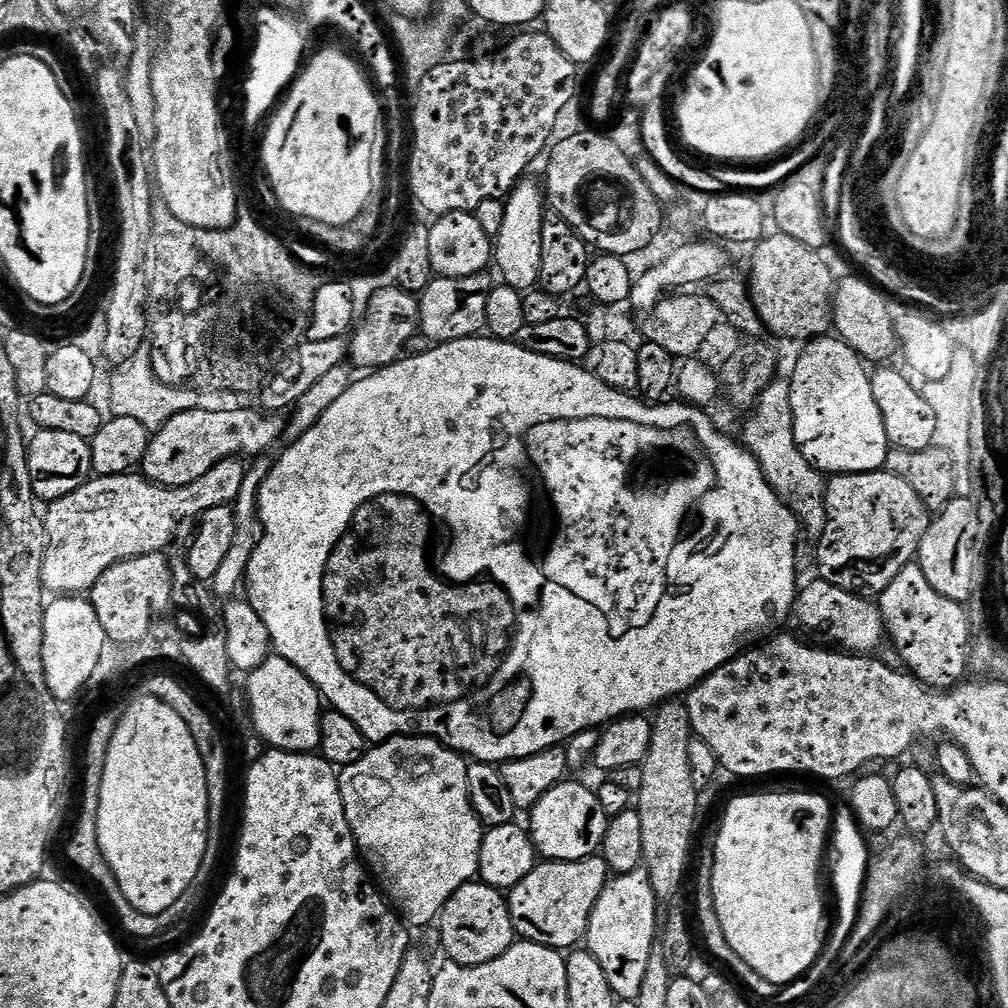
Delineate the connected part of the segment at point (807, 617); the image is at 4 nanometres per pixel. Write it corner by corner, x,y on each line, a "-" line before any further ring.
819,578
813,579
813,584
808,584
799,589
794,609
794,620
797,620
812,636
817,636
817,641
831,646
836,650
843,650
849,654
872,654
880,643
885,643
886,629
884,619
880,617
879,607
871,599
855,596
838,586
828,584

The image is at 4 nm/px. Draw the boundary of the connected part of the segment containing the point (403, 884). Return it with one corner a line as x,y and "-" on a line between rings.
395,736
392,740
384,741
383,744
369,747
360,761
346,766
339,773
340,793
346,810
346,822
350,822
350,830
356,839
356,847
365,865
370,869
371,875
378,881
385,897
413,929
424,928
427,924
435,925
439,921
440,911
446,906
446,902
450,902
450,898
462,886
473,883
480,871
480,851
482,850
486,828
481,824
479,815
471,804
470,794
467,790
469,765
469,761
460,753
448,748
440,741
432,739
430,736

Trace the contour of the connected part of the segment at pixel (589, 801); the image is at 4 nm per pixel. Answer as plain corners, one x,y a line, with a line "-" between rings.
565,782
554,786
550,794
546,794
532,807
530,816
532,842
536,845
537,853
545,861
585,860
603,849
610,817
602,810
596,792
584,784

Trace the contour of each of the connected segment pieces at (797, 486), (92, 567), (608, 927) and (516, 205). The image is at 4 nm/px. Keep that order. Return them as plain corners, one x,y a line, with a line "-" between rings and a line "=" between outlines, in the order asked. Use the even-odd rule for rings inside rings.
776,378
760,396
755,408
747,413
742,443
760,463
760,469
776,491
784,505
796,515
801,525
812,535
819,538
828,521
826,494
828,486
825,473
819,472
802,454
794,438
794,414
790,406
791,383
787,379
=
240,458
223,460
214,466
206,476
198,478
198,482
190,482
181,488
164,488
145,480
140,474
123,476
96,476
74,494
66,494
62,498
51,501
43,513
48,545
44,551
44,561
40,571
40,581
49,593
61,596
75,596
91,593
92,587
114,566
123,560
138,558
146,554
164,552
167,544
180,532
180,527
187,520
195,521
206,510
226,508
235,505
238,490
242,490
242,482
246,471
245,461
=
641,870
625,876
613,875
590,914
587,951
598,958
598,966
606,973
606,982
610,982
612,992
621,1000
637,1001
639,998
651,950
658,944
656,906
658,899
647,871
=
521,182
508,193
504,206
506,218
502,230
494,238
494,264
500,267
499,279
515,288
517,292
527,293
527,288
536,288
540,283
542,266
542,226
546,215
546,196
536,184

